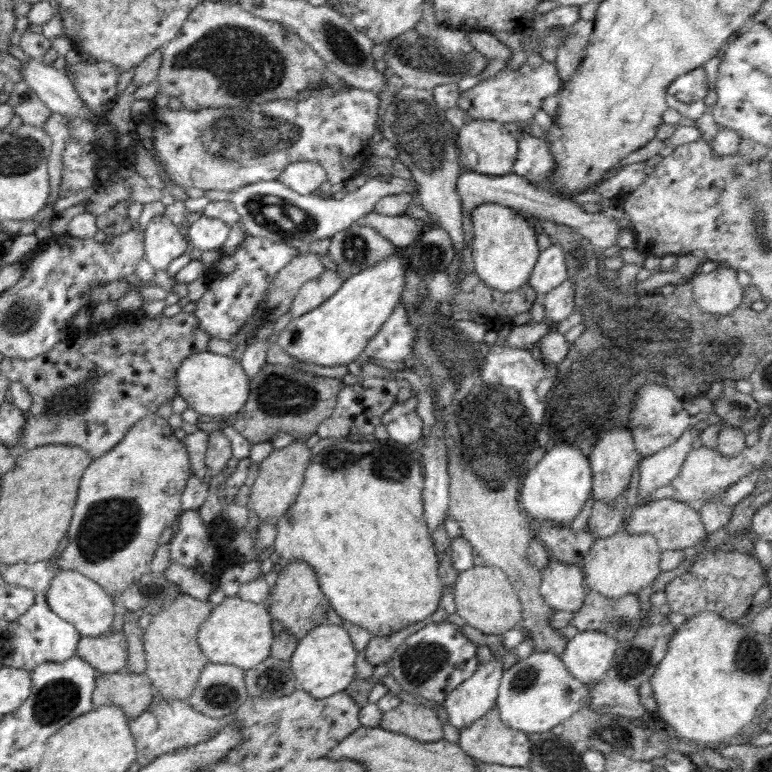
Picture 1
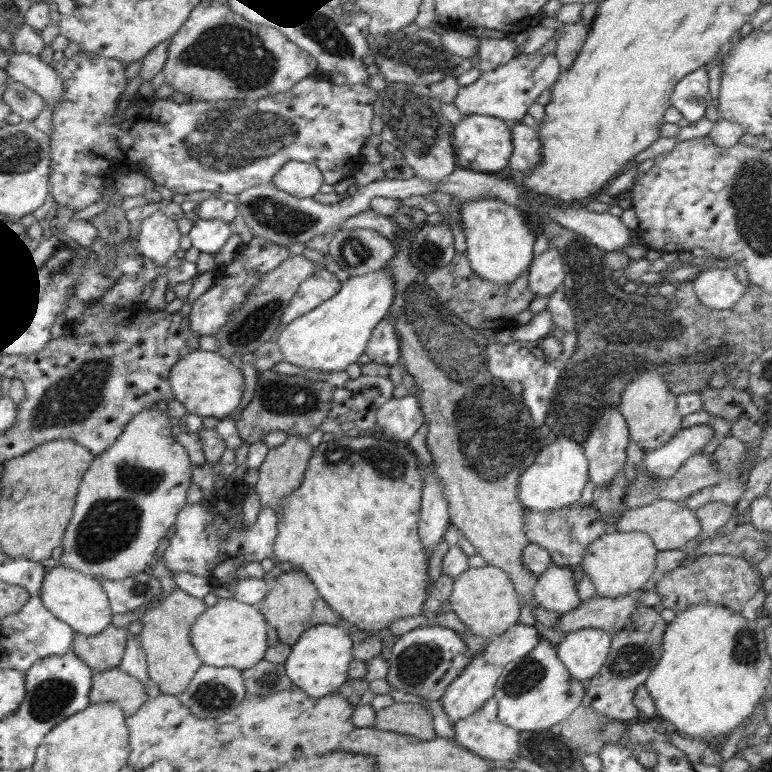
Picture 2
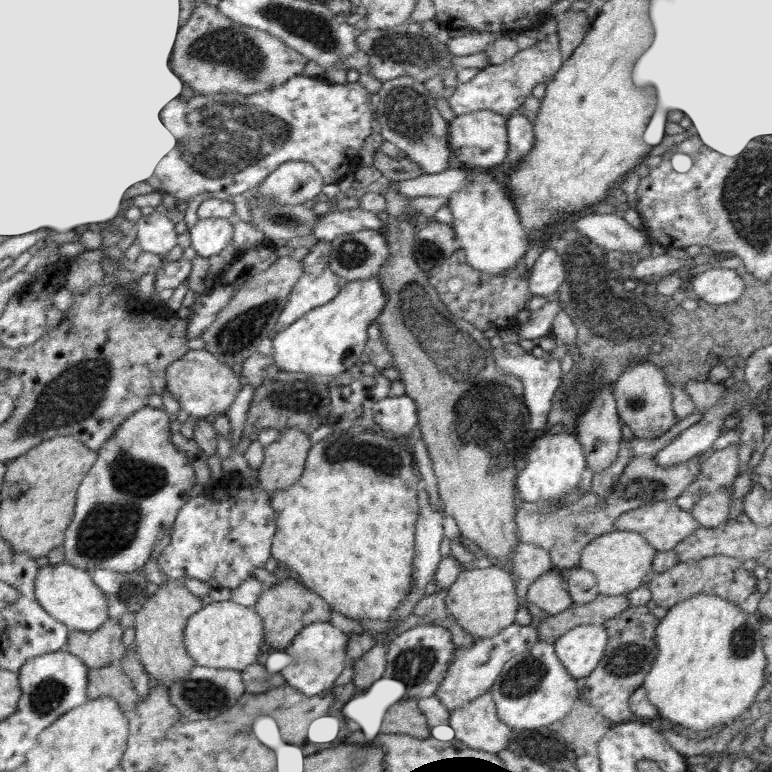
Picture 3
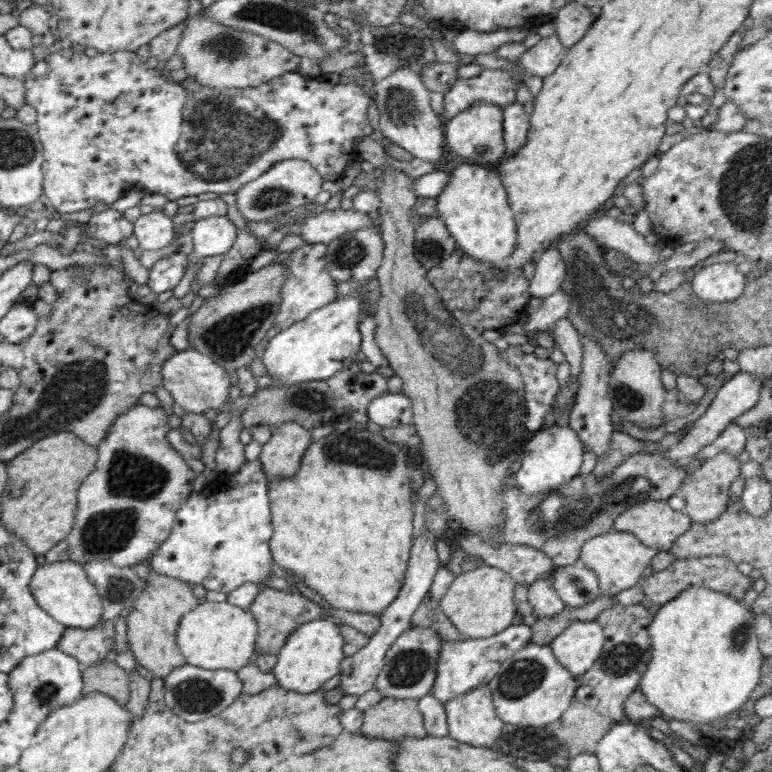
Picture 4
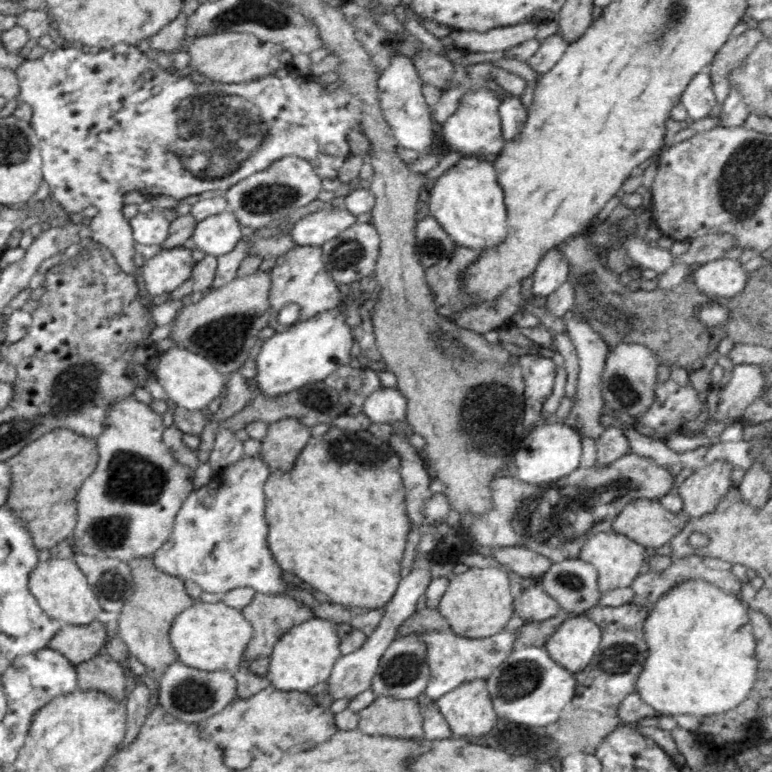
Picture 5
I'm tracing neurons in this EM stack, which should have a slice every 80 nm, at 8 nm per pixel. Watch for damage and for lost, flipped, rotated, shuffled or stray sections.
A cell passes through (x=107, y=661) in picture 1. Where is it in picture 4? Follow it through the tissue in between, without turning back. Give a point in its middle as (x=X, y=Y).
(x=93, y=646)

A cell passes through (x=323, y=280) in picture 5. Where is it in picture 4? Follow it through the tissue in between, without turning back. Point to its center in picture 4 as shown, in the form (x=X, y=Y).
(x=309, y=286)

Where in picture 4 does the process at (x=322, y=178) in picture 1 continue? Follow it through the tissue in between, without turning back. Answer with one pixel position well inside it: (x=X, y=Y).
(x=292, y=183)

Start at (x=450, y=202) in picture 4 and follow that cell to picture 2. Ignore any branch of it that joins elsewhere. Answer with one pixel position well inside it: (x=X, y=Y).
(x=499, y=246)

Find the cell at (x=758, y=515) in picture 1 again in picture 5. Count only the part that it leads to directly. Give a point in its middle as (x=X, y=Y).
(x=755, y=486)

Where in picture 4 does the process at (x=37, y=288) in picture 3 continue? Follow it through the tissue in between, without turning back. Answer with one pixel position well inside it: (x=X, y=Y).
(x=20, y=323)

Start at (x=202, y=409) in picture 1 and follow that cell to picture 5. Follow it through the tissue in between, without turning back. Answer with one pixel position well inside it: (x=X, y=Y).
(x=190, y=380)

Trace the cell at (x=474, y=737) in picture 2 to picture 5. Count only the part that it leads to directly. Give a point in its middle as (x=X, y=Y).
(x=469, y=710)

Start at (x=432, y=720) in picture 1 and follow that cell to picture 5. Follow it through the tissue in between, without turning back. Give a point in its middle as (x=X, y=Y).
(x=391, y=717)

